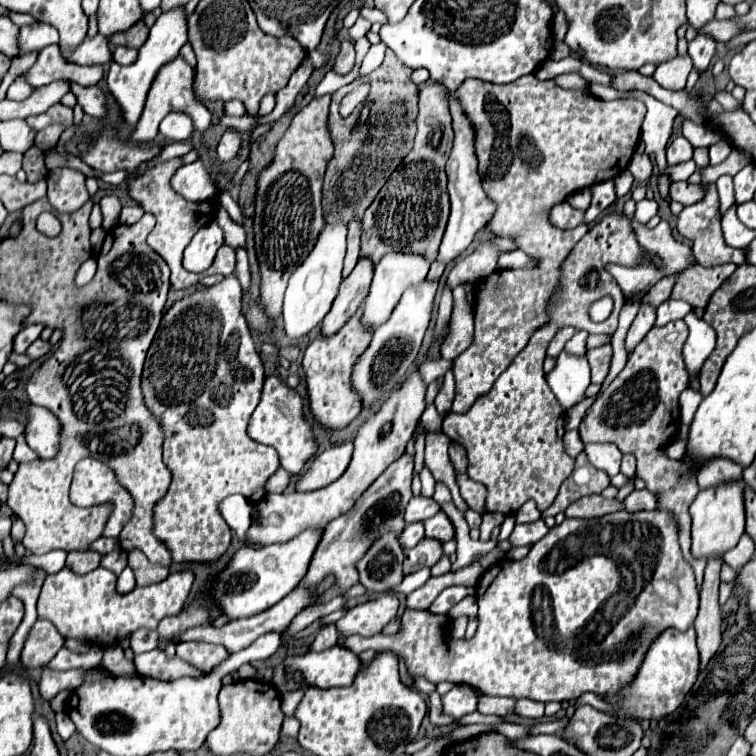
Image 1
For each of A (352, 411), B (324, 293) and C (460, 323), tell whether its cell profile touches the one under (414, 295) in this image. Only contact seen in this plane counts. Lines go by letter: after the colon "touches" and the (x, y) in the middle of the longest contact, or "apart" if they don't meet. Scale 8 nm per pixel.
A: touches (353, 370)
B: apart
C: apart

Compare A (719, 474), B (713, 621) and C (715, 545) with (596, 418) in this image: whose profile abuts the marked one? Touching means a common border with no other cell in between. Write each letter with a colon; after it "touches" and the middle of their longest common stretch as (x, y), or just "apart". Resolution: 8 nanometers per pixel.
A: touches (696, 481)
B: touches (702, 577)
C: touches (690, 529)

